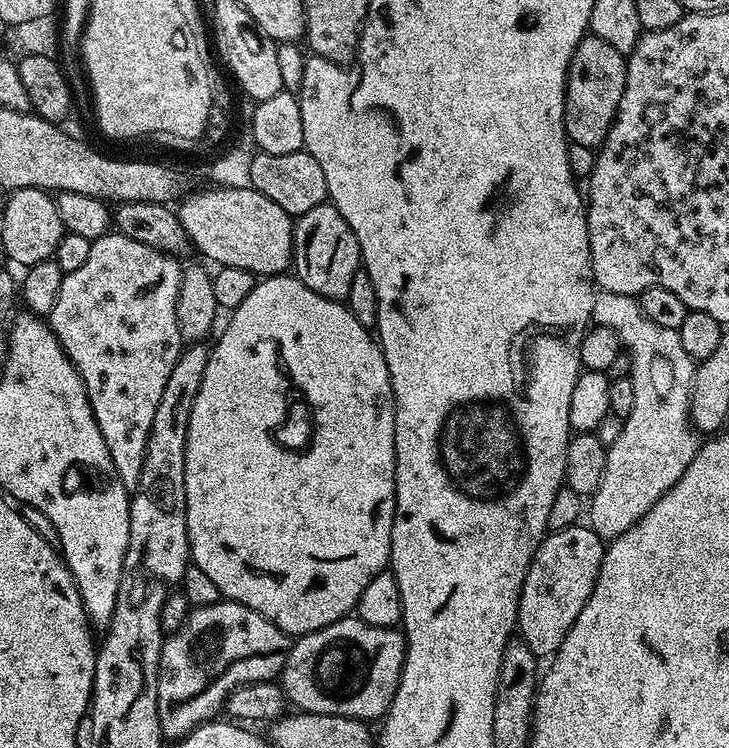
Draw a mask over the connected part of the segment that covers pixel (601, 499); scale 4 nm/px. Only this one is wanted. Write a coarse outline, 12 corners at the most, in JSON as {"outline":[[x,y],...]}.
{"outline":[[599,293],[632,359],[634,410],[590,500],[611,542],[696,457],[694,362],[677,329]]}

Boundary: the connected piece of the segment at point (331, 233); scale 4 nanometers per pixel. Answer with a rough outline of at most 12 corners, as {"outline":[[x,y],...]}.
{"outline":[[331,202],[294,224],[294,272],[343,301],[360,243]]}

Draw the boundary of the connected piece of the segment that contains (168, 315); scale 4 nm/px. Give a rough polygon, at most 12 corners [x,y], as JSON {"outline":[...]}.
{"outline":[[119,230],[50,327],[110,458],[141,483],[182,351],[182,267]]}

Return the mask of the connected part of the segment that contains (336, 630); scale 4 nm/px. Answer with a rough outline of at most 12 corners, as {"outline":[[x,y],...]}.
{"outline":[[335,620],[291,645],[301,712],[383,717],[404,669],[396,628]]}

